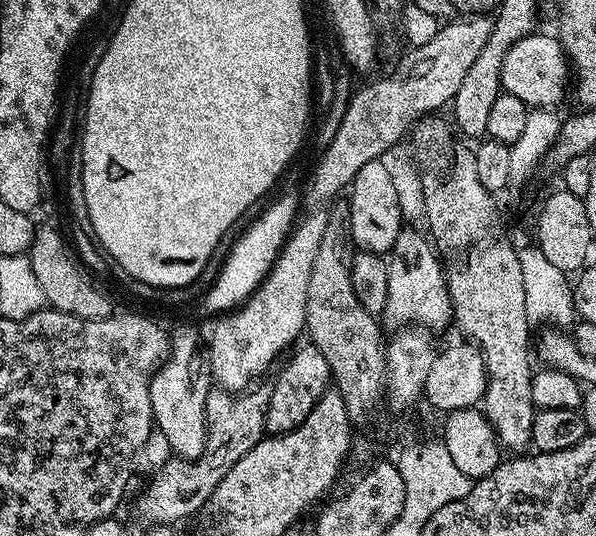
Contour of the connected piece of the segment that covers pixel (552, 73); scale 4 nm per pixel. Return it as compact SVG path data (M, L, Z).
M534 32L508 50L501 70L502 90L532 108L550 108L561 102L569 82L569 66L565 52L561 48L561 40L543 33Z

